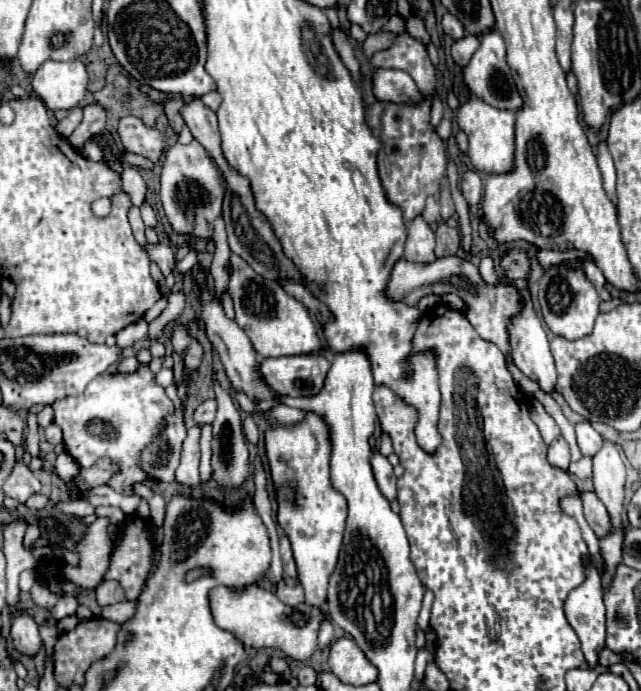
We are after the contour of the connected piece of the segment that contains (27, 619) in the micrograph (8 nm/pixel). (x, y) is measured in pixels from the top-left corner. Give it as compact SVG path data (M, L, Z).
M29 612L15 614L11 622L11 638L15 648L25 656L35 656L41 646L41 634L39 624Z

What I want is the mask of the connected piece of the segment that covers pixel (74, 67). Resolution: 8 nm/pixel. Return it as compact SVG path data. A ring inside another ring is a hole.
M47 60L33 74L33 90L51 110L75 108L83 100L87 84L89 72L81 60Z

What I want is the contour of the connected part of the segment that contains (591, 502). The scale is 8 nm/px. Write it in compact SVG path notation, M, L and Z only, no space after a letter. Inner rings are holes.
M581 492L581 502L583 502L583 512L585 512L589 526L593 528L597 538L603 538L611 528L607 508L601 504L601 500L595 496L595 492Z

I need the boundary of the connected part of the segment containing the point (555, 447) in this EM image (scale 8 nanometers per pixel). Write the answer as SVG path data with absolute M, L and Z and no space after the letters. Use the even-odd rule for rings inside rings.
M559 436L559 438L555 438L551 442L547 458L549 458L551 466L567 470L567 466L569 466L569 444L567 444L567 440L563 436Z

